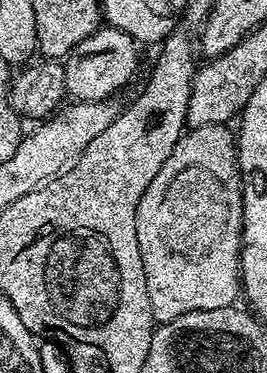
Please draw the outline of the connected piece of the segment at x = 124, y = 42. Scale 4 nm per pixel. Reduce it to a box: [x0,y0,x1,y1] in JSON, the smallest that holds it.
[64,28,138,102]

